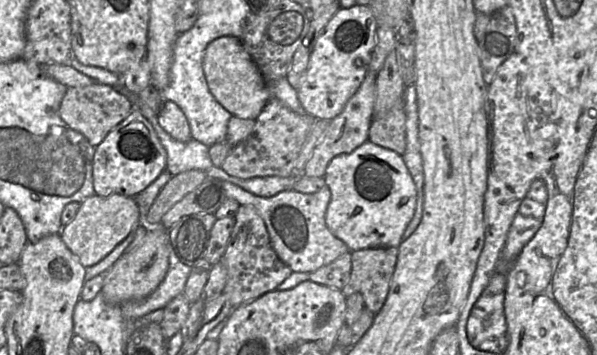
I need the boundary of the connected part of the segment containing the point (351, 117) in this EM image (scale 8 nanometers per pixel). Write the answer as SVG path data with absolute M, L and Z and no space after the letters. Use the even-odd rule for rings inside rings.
M368 71L357 92L345 105L343 111L333 120L304 167L303 174L308 177L324 177L329 163L337 156L350 154L368 141L369 128L373 119L376 99L376 74Z

